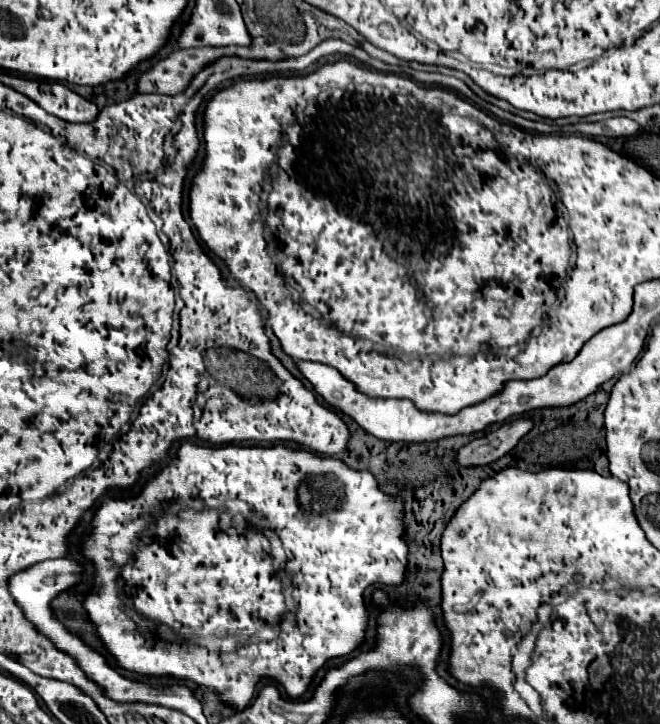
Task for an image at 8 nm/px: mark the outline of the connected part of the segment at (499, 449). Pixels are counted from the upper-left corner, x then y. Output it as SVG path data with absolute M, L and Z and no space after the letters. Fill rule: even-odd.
M513 419L499 429L491 431L489 435L475 439L461 447L455 455L457 465L461 467L479 467L479 465L489 465L497 459L501 459L507 451L511 451L517 441L533 427L531 419Z

